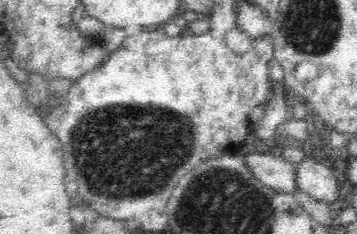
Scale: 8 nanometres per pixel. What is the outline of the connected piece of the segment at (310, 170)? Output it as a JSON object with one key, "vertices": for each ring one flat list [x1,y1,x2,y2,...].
{"vertices":[[310,159,295,164,299,189,325,205,333,205,339,199,341,185,333,173,333,164,323,159]]}

